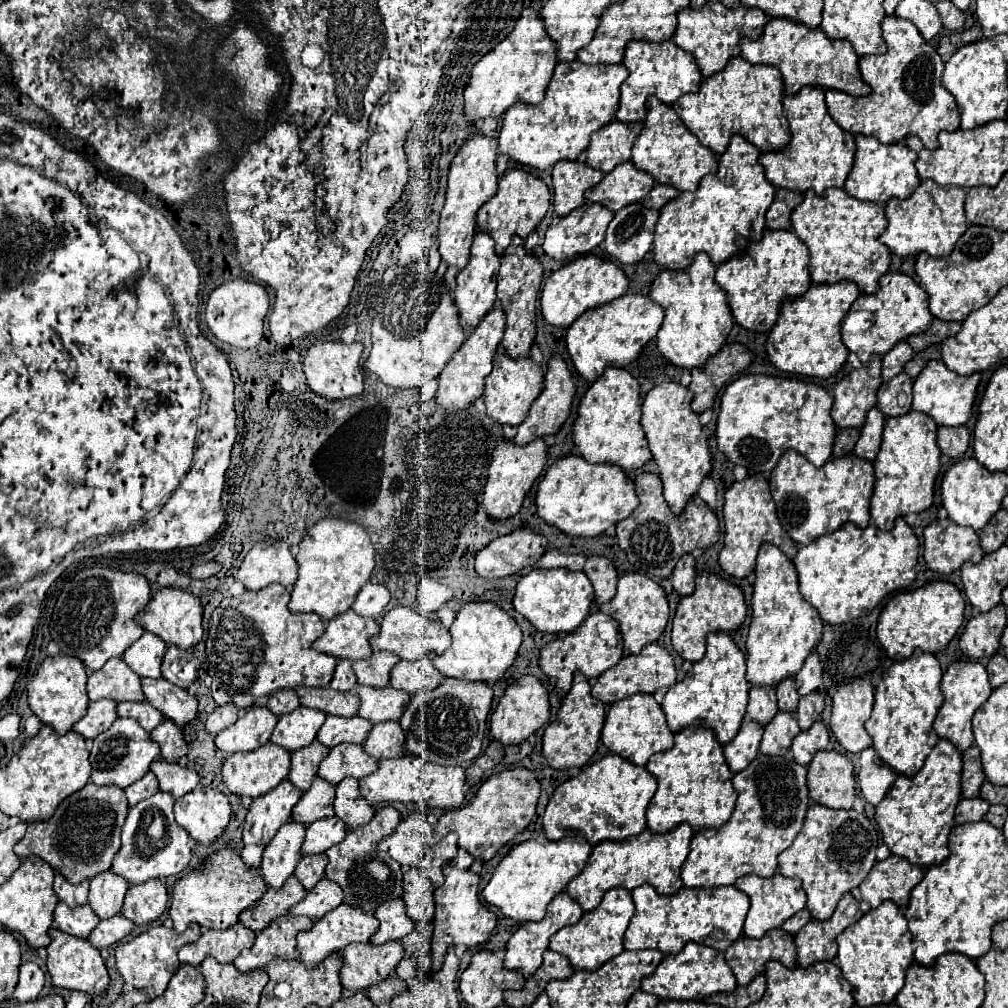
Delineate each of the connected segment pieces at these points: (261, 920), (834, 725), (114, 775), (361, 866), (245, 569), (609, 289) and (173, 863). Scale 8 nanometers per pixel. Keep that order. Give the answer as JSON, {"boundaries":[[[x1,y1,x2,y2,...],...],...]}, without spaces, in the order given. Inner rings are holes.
{"boundaries":[[[292,875,292,877,288,877,288,881,284,883,282,889,268,889,256,907,246,909,240,915,240,923,258,935,272,921,286,915,288,909,292,905,296,905,298,901,302,901,304,897,306,897,306,889]],[[854,679,842,685,832,697,830,729,838,743,850,751,860,753,872,747,872,739,864,729,874,707,874,687,866,679]],[[116,719,114,725,98,735,92,743,90,751,90,763,92,763,92,783,98,787,110,787,116,785,120,789,126,789,134,781,142,779,150,763,158,757,158,745,150,741,150,735,140,727,136,719]],[[382,807,376,811,374,819,358,829,348,829,346,839,340,845,334,845,328,849,328,865,326,865,326,877,330,881,336,881,342,891,344,891,344,901,346,905,356,905,364,913,374,913,380,903,398,899,402,897,402,871,400,863,396,863,392,857,386,853,378,853,376,845,380,839,388,837,394,833,396,825,400,823,400,815,394,807],[380,857,382,863,370,863,372,859]],[[262,541,248,551,234,577,248,591,260,591,272,583,292,589,298,573,290,547,284,541]],[[582,255,570,261,568,265,560,267,546,279,540,295,540,307,542,307,540,311,550,325,570,327,582,313,618,299,620,295,626,293,626,289,628,289,628,279,616,263,600,259,596,255]],[[168,793,156,795,130,807,122,827,122,847,112,861,112,871,124,877,128,885,140,885,150,879,168,879,184,871,190,863,190,835,174,821,174,799]]]}

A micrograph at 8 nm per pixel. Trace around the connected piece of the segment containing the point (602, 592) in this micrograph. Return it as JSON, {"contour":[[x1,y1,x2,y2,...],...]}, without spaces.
{"contour":[[590,557,586,561,584,573,594,587,594,601,598,605,608,603,614,597,616,583,618,583,618,573,614,565,606,557]]}

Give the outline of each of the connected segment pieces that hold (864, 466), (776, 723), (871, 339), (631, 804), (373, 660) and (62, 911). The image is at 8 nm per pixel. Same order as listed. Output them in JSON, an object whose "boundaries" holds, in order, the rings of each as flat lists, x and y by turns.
{"boundaries":[[[786,451,770,475,770,491,772,491,772,497,776,501,778,519,780,519,782,527,786,529,786,533,796,543,808,545,812,539,818,539,826,533,832,533,832,531,840,529,844,523,854,523,862,529,868,527,870,525,870,497,872,497,874,481,876,481,876,477,874,477,872,463,864,461,860,457,848,455,848,457,840,457,840,459,830,459,822,467,814,467,800,453]],[[778,713,766,727,760,743,760,751,770,757,786,757,792,745,792,739,800,733,794,713]],[[886,273,880,279,880,289,874,295,860,295,847,313,842,325,844,345,858,355,862,365,866,365,872,353,884,355,896,343,908,339,910,335,928,331,932,323,932,315,928,311,928,293,908,275,902,273]],[[606,755,554,791,542,821,544,835,548,839,562,839,566,829,572,829,580,831,590,845,638,835,646,829,646,807,654,793,656,777,652,777,646,767,632,765,618,755]],[[374,651,370,659,354,661,352,669,356,673,358,685,368,685,368,687,388,687,390,679,390,669,398,663,398,657,388,651]],[[60,901,54,911,54,921,62,933,68,933,80,939,88,939,90,931,98,925,100,919,94,915,94,911,88,905,72,909]]]}

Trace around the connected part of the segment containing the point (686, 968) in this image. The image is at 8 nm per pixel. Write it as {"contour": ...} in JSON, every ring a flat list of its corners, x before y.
{"contour":[[688,943,678,955,666,955,652,977,642,981,642,991,654,993,658,999,678,999,678,1001,698,1001,712,993,732,993,736,989,736,977,724,961,724,953,700,945]]}

